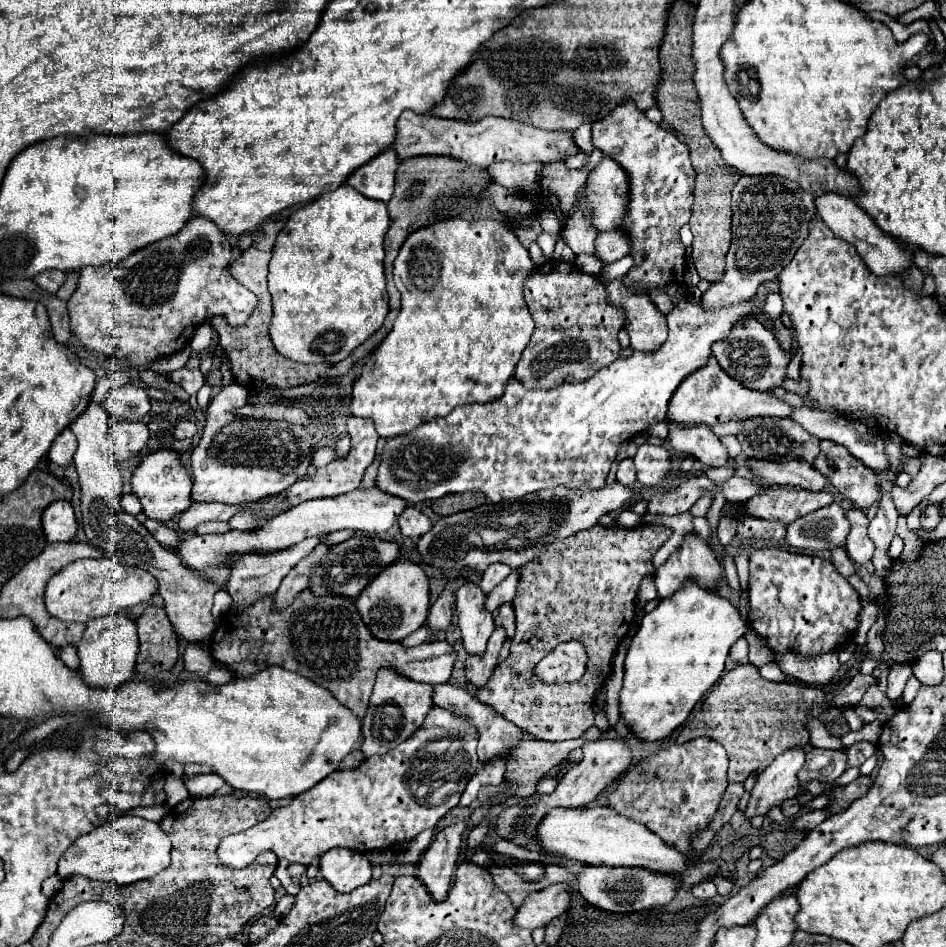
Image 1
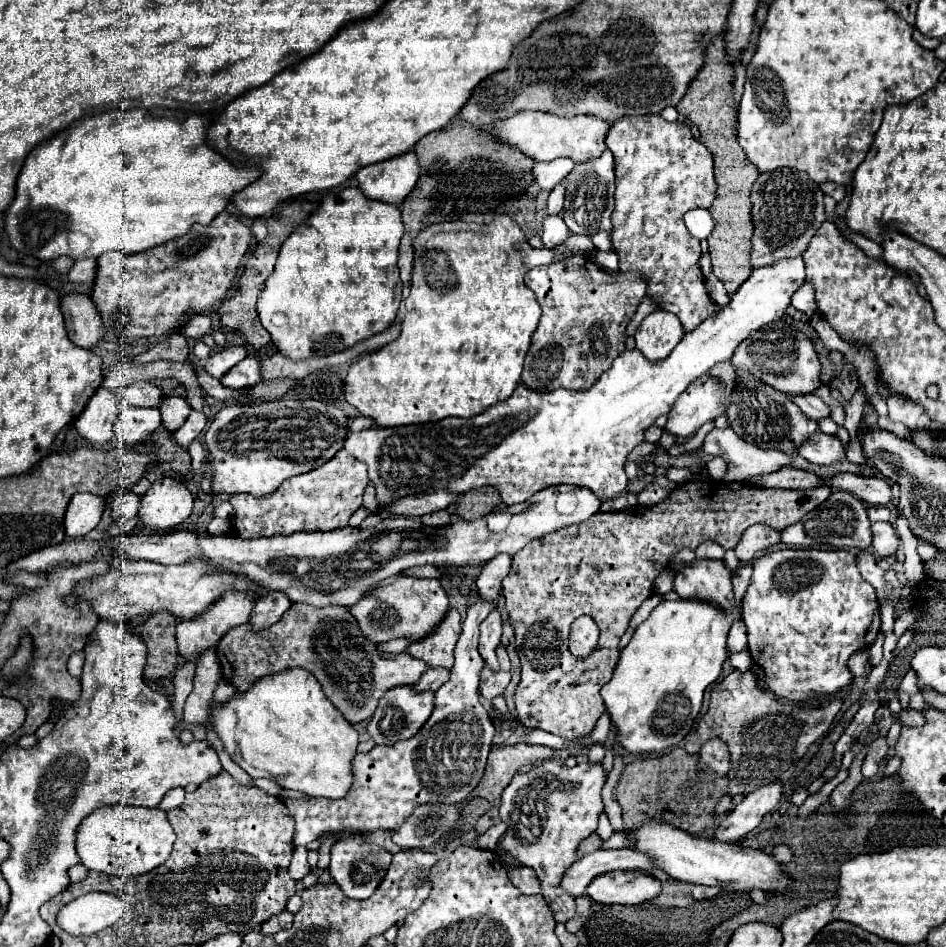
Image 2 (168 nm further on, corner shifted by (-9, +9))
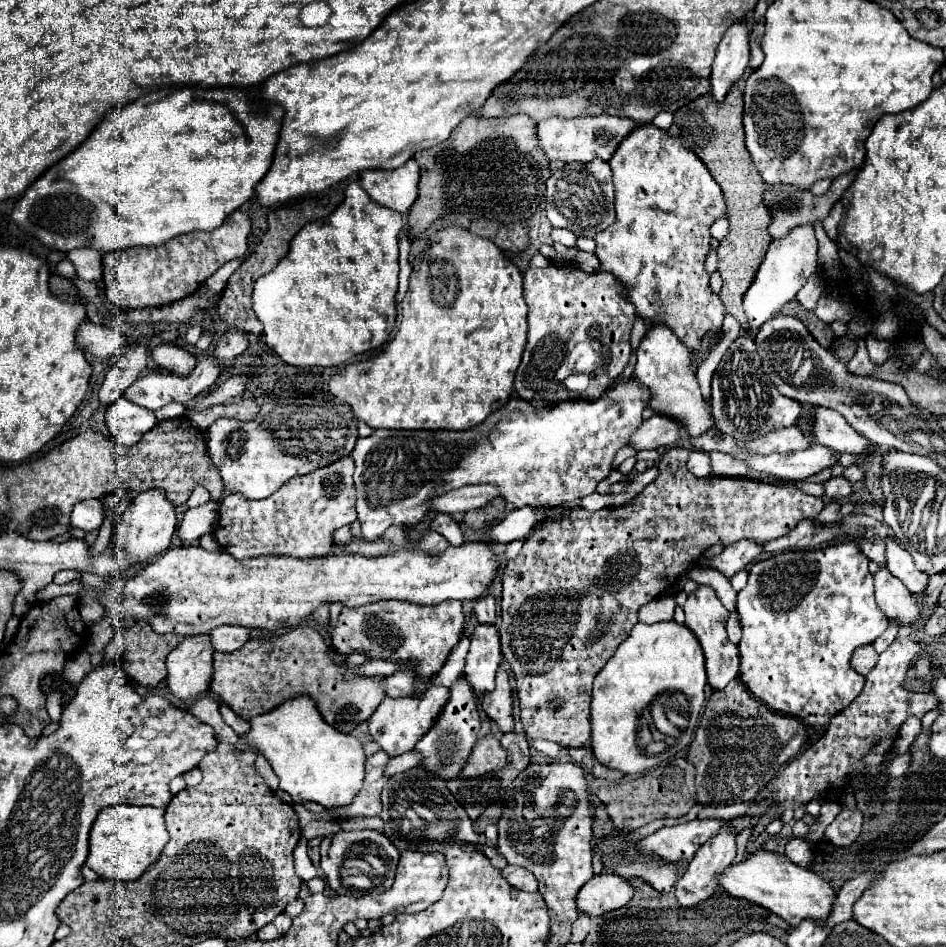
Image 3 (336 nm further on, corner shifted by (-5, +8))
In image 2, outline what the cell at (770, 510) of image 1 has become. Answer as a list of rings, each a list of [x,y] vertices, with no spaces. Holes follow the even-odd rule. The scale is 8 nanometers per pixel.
[[[694,478],[678,484],[666,500],[654,506],[630,506],[618,512],[598,512],[588,522],[570,524],[562,530],[536,538],[522,548],[512,562],[510,574],[502,582],[502,594],[506,598],[508,620],[514,628],[516,650],[522,662],[522,680],[516,688],[516,710],[522,726],[540,728],[556,734],[564,740],[586,738],[598,718],[604,714],[604,702],[600,688],[612,678],[612,670],[618,662],[618,642],[628,628],[630,618],[638,606],[652,596],[654,580],[670,564],[672,556],[684,548],[696,550],[702,542],[718,542],[724,550],[734,550],[742,532],[752,524],[764,524],[778,532],[800,522],[804,514],[814,510],[830,496],[828,486],[812,490],[780,490],[760,488],[754,484],[724,482],[714,478]],[[578,616],[590,616],[600,628],[600,640],[588,658],[574,658],[568,652],[570,624]]]

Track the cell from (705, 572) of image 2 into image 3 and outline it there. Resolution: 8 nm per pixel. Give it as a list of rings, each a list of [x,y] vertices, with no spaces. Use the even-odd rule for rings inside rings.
[[[698,585],[698,589],[688,595],[684,613],[686,613],[686,625],[700,639],[700,645],[704,649],[708,683],[714,689],[724,689],[734,677],[738,677],[738,649],[734,643],[728,641],[728,635],[726,635],[726,619],[730,611],[720,603],[716,591],[710,585]]]

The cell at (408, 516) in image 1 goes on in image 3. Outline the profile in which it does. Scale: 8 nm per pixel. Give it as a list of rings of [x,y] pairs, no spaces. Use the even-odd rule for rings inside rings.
[[[438,513],[432,519],[430,529],[436,531],[436,533],[440,533],[440,535],[444,535],[452,545],[462,545],[464,543],[464,535],[462,535],[458,523],[450,515],[446,515],[446,513]]]

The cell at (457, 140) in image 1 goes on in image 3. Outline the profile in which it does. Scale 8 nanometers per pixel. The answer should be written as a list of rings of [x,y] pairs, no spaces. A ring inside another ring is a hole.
[[[598,115],[598,117],[576,117],[576,119],[560,119],[550,117],[546,121],[536,123],[536,135],[540,141],[540,147],[546,151],[546,157],[550,161],[562,161],[562,163],[588,163],[596,157],[608,161],[612,153],[616,151],[618,143],[636,127],[632,119],[622,117],[610,117],[610,115]]]

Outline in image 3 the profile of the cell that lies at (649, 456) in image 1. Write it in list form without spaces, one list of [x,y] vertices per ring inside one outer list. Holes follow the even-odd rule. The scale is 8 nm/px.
[[[692,451],[688,459],[688,471],[696,477],[710,477],[710,455],[704,451]]]

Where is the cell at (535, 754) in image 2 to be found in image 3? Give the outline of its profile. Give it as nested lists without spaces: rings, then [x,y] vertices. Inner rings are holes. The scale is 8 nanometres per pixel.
[[[492,735],[478,739],[474,751],[462,771],[462,777],[480,777],[492,771],[500,771],[508,765],[508,753],[500,741]]]

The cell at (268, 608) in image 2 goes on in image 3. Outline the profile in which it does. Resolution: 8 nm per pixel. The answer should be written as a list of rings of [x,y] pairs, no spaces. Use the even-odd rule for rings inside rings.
[[[220,625],[210,631],[210,639],[216,651],[230,653],[230,651],[240,649],[250,639],[250,631],[252,629],[242,627],[242,625]]]

